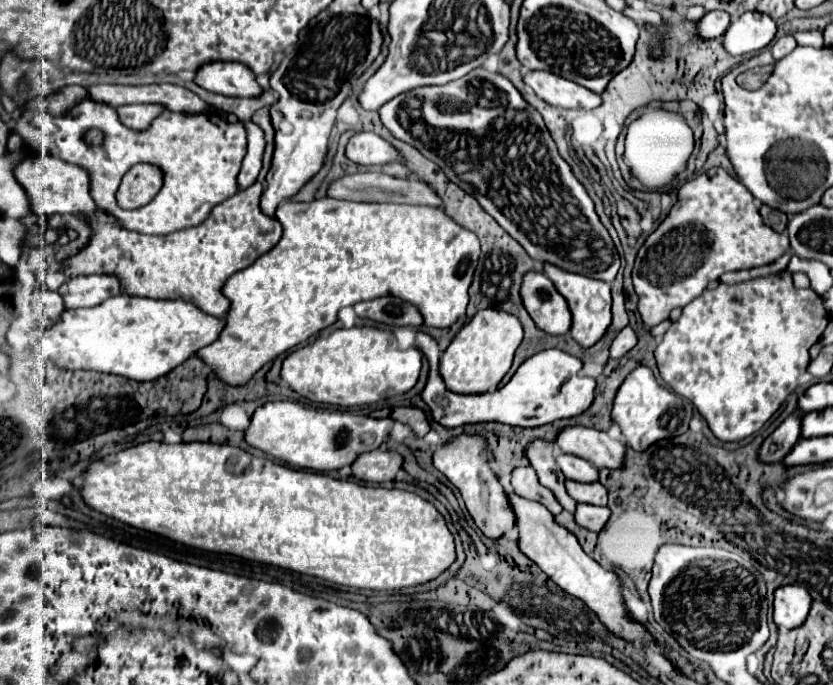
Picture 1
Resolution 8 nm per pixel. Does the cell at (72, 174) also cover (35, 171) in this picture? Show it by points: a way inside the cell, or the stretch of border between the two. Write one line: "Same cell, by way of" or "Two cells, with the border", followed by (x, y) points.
Same cell, by way of (46, 163)

